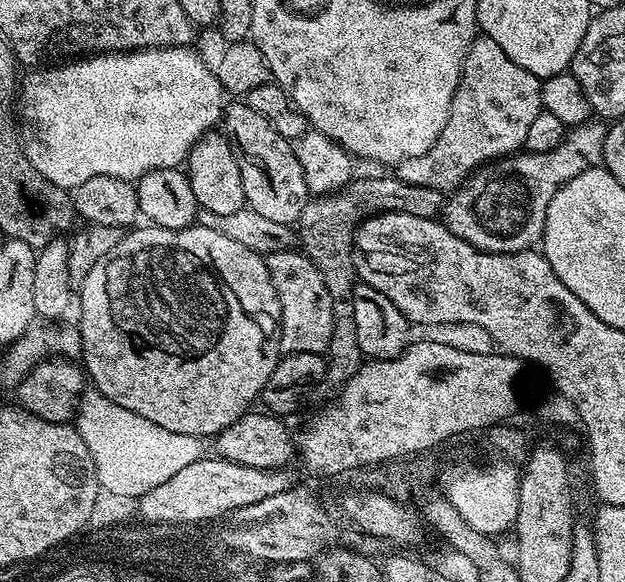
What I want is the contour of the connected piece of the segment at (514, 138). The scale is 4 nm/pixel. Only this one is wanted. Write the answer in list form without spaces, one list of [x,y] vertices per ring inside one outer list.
[[[477,36],[468,49],[460,73],[460,83],[454,92],[452,111],[446,120],[446,128],[442,128],[442,136],[438,136],[438,140],[434,140],[432,147],[422,152],[422,156],[402,159],[395,167],[395,177],[402,179],[406,184],[418,184],[421,188],[455,192],[481,166],[523,151],[531,124],[542,112],[540,83],[541,79],[526,72],[526,68],[518,68],[518,64],[514,64],[514,60],[510,60],[510,56],[506,56],[506,52],[502,52],[502,47],[494,44],[494,40]]]

